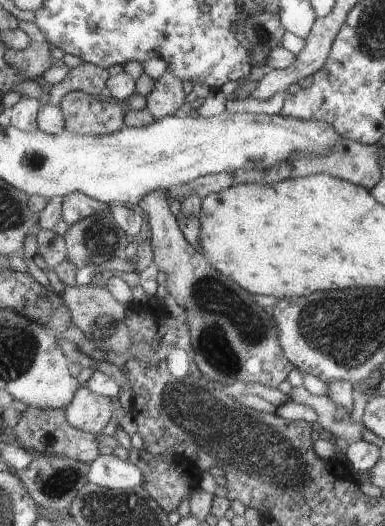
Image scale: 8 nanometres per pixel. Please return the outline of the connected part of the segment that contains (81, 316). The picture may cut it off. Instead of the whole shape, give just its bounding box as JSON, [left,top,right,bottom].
[59,285,131,335]

